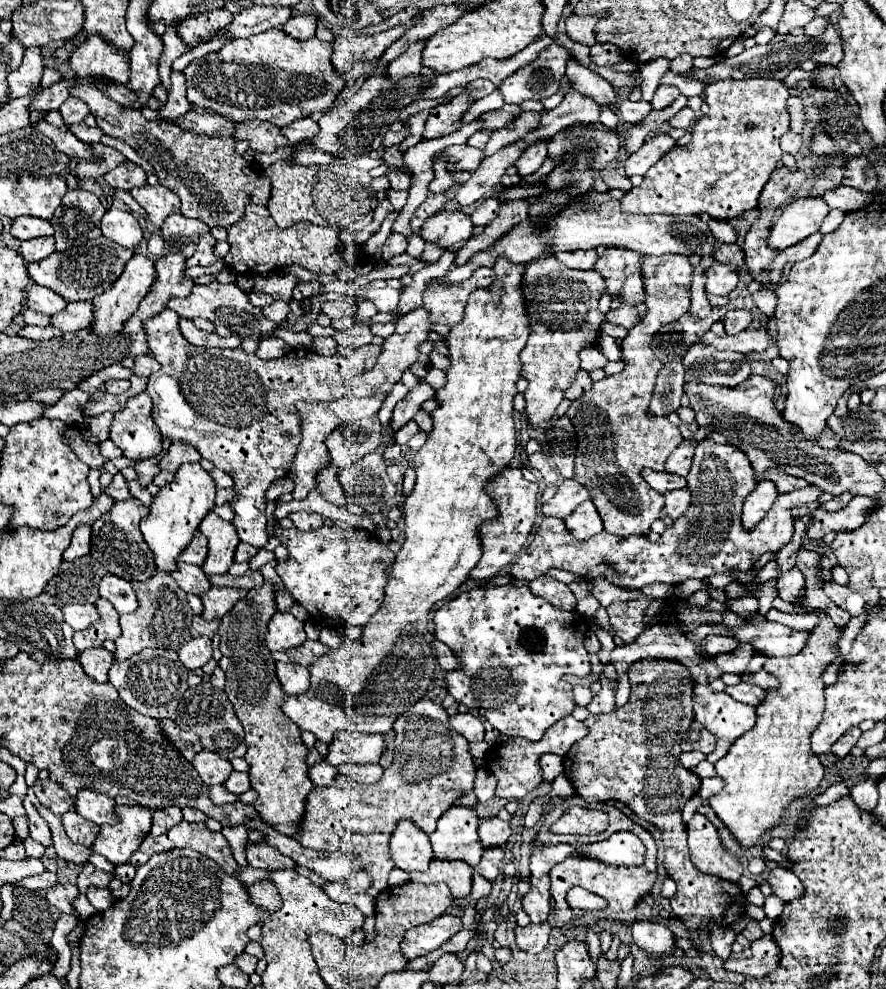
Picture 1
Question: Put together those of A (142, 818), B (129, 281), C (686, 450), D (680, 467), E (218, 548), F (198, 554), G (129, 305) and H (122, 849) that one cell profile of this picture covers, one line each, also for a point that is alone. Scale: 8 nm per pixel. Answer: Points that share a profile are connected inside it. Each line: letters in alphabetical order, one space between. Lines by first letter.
A H
B G
C D
E
F

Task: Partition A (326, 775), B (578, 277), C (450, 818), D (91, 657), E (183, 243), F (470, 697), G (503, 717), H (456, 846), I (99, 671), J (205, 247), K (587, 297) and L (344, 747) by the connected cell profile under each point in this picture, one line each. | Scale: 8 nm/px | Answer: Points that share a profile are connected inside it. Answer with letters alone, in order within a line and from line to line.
A
B K
C H
D I
E
F G
J
L

